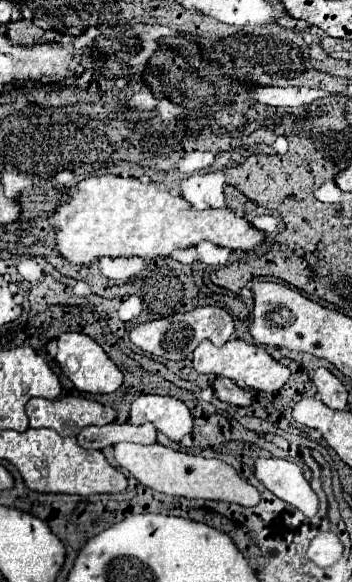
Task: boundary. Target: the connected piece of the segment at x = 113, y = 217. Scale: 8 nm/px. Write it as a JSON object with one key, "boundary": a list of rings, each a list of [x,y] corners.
{"boundary":[[[113,174],[89,176],[89,178],[81,180],[79,184],[67,188],[65,194],[69,196],[67,202],[57,206],[57,210],[49,216],[49,224],[55,230],[59,254],[71,264],[91,264],[91,260],[99,260],[103,256],[111,256],[111,258],[115,258],[115,256],[141,256],[141,258],[169,256],[179,248],[195,246],[203,240],[209,240],[209,242],[229,248],[229,250],[251,252],[265,238],[263,232],[253,228],[245,218],[235,216],[235,212],[229,208],[199,212],[181,196],[173,196],[171,192],[161,190],[157,184],[141,182],[137,178],[121,178],[121,176],[113,176]]]}

